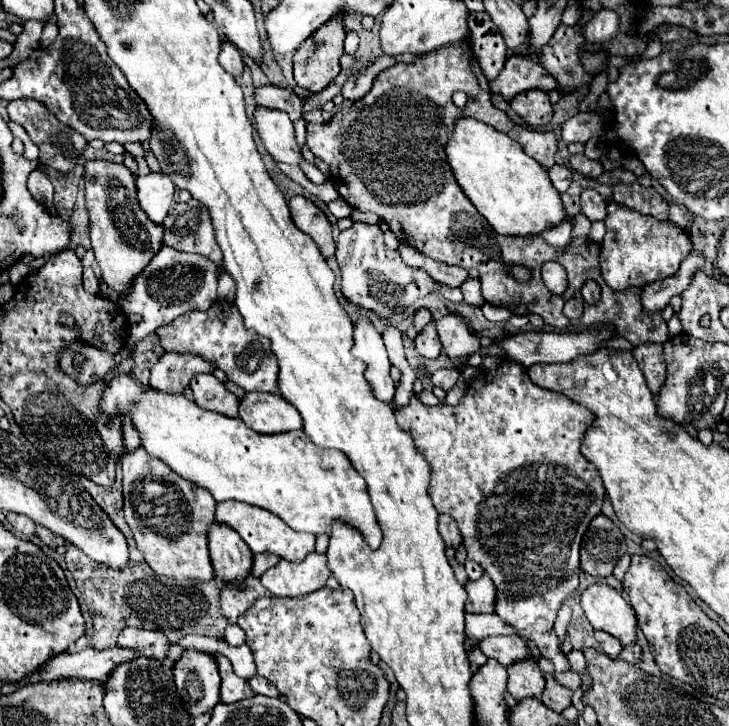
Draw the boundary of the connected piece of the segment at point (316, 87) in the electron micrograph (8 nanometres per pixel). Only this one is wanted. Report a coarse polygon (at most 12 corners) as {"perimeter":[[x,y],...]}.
{"perimeter":[[340,20],[294,52],[294,80],[318,94],[340,74]]}

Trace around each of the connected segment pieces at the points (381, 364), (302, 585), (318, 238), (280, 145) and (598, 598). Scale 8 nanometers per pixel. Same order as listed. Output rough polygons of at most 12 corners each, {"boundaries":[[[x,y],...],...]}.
{"boundaries":[[[366,318],[354,326],[352,354],[364,360],[374,396],[390,404],[390,378],[382,336]],[[326,556],[280,560],[260,576],[274,596],[306,596],[326,586]],[[304,196],[290,198],[292,222],[332,258],[336,244],[326,214]],[[258,106],[254,122],[268,154],[294,166],[302,154],[292,120]],[[608,584],[582,592],[582,610],[596,630],[636,640],[636,616]]]}

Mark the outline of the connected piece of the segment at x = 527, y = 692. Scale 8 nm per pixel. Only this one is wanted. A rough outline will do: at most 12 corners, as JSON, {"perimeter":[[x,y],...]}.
{"perimeter":[[532,658],[508,666],[508,692],[540,696],[544,674]]}

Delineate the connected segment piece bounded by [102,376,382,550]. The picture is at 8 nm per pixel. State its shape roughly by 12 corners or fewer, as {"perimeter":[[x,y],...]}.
{"perimeter":[[106,382],[142,446],[216,502],[296,532],[382,530],[340,450],[258,434],[182,394]]}

